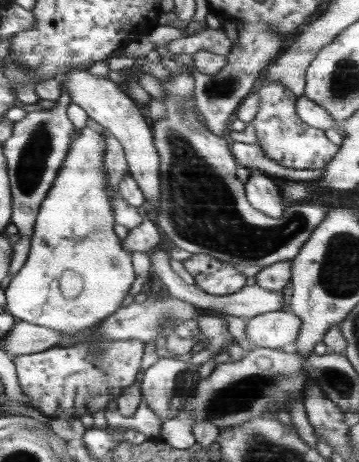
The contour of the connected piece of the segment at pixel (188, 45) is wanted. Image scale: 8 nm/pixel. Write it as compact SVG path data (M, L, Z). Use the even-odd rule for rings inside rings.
M208 27L194 35L187 35L183 49L184 54L192 56L203 50L219 56L228 56L232 45L223 27L219 29Z

